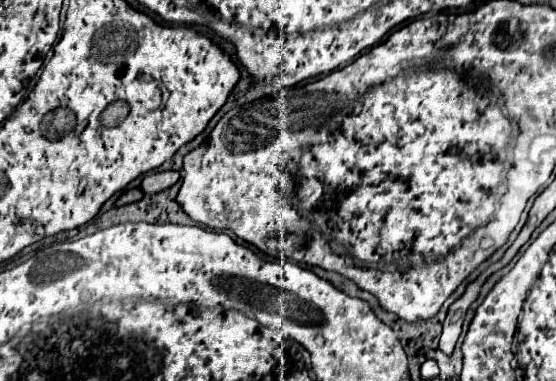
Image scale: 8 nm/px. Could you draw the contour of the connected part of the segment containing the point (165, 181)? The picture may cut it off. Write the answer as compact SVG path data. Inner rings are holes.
M161 171L161 173L153 173L147 175L141 181L141 191L143 193L159 193L163 189L169 189L173 183L177 183L181 179L179 171Z

